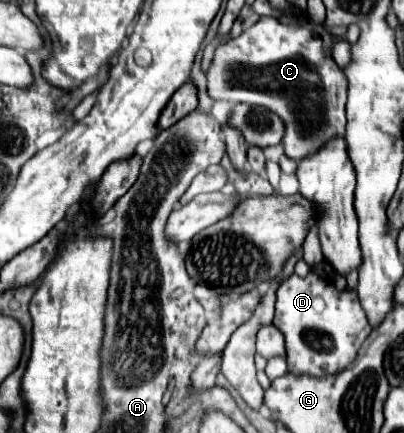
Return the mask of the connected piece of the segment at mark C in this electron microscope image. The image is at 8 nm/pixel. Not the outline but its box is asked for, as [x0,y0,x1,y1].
[207,17,347,161]

